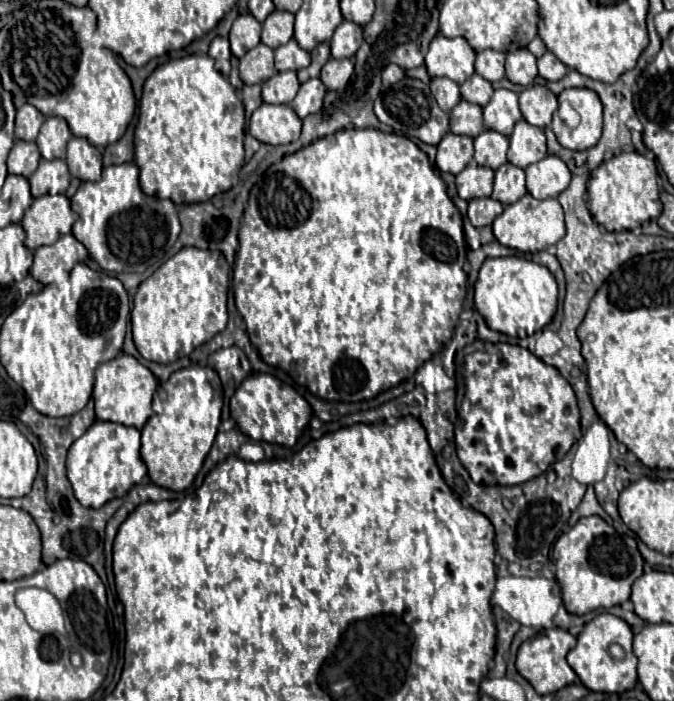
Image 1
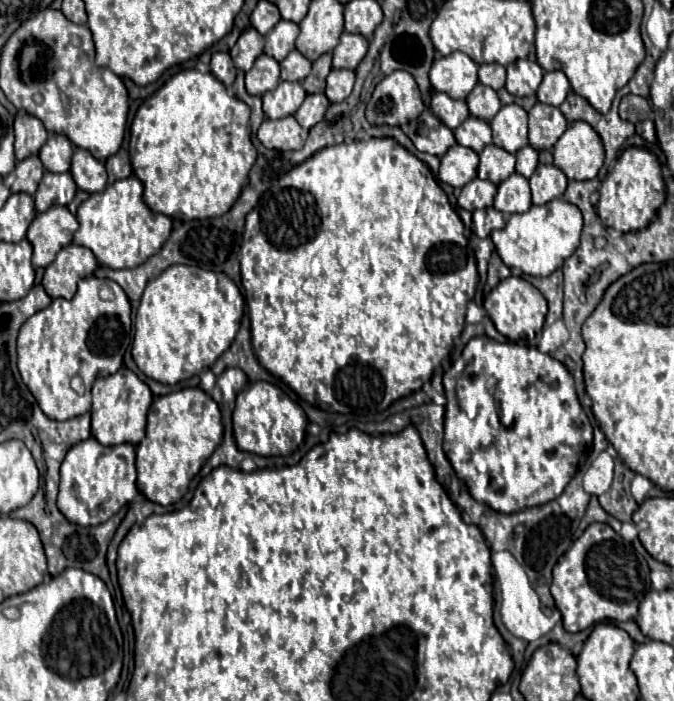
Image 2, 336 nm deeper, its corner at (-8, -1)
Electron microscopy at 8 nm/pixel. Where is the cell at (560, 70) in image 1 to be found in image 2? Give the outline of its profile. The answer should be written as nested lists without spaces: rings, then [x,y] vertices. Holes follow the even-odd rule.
[[[555,70],[555,72],[545,72],[543,82],[537,90],[537,98],[541,104],[549,104],[549,106],[561,106],[561,102],[565,102],[565,96],[569,92],[569,80],[563,72]]]

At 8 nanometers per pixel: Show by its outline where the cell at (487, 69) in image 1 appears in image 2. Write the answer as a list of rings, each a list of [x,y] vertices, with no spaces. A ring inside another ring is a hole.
[[[481,64],[479,66],[479,82],[499,90],[505,86],[505,68],[501,64]]]

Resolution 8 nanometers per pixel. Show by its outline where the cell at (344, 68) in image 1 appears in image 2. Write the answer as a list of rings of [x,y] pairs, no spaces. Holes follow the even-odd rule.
[[[331,70],[329,78],[327,78],[327,88],[325,88],[325,96],[335,104],[335,102],[343,102],[355,84],[355,72],[353,70]]]

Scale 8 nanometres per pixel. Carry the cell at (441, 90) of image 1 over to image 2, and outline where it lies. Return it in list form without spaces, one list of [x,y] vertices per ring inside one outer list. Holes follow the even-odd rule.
[[[435,92],[431,98],[431,112],[441,120],[443,126],[455,130],[463,120],[469,118],[469,108],[463,100],[453,100],[443,92]]]

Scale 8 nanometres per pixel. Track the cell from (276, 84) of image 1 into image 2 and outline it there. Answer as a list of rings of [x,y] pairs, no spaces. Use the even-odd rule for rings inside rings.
[[[281,82],[275,90],[263,94],[263,112],[271,120],[291,116],[299,110],[305,96],[307,92],[299,82]]]

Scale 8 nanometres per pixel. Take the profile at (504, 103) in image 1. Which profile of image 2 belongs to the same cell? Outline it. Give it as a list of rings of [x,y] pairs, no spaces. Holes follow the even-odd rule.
[[[517,104],[503,106],[489,126],[493,130],[493,144],[511,154],[527,144],[527,112]]]

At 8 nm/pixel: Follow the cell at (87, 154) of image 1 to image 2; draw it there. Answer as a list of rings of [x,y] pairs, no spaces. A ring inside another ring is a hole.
[[[75,148],[69,172],[71,172],[75,184],[89,194],[103,192],[107,186],[105,166],[99,160],[95,160],[91,156],[91,152],[87,152],[83,148]]]

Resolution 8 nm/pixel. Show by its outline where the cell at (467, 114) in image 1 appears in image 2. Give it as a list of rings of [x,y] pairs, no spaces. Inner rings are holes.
[[[467,118],[457,130],[455,130],[455,140],[457,144],[475,150],[477,154],[491,144],[491,130],[485,120],[479,118]]]

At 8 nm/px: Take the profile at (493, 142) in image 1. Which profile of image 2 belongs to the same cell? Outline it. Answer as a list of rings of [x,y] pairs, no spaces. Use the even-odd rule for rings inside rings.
[[[485,146],[485,150],[479,154],[479,178],[481,180],[489,180],[493,184],[503,182],[505,178],[509,178],[515,172],[515,156],[501,150],[499,146]]]

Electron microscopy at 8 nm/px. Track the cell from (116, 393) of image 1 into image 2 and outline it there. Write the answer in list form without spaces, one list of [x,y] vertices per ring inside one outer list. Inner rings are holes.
[[[119,368],[117,374],[107,378],[97,378],[93,394],[93,408],[91,408],[91,436],[103,446],[117,446],[117,444],[139,444],[145,438],[145,422],[147,410],[151,406],[151,390],[143,384],[129,368]]]

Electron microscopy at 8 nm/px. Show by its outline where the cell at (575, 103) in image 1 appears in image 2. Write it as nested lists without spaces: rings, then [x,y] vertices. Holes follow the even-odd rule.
[[[573,122],[553,146],[555,166],[567,180],[593,180],[605,160],[599,134],[585,122]]]

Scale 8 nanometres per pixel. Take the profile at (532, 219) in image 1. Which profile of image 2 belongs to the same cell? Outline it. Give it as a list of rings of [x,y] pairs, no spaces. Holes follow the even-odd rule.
[[[555,198],[543,206],[531,206],[525,214],[511,214],[507,226],[495,230],[491,240],[505,266],[517,268],[527,276],[549,276],[577,250],[581,228],[583,218],[579,208]]]

